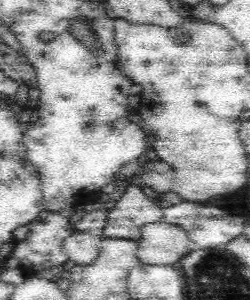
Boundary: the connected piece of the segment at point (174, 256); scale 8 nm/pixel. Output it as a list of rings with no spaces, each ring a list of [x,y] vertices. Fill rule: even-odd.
[[[164,221],[141,228],[137,240],[137,257],[140,263],[175,265],[194,250],[187,232]]]

